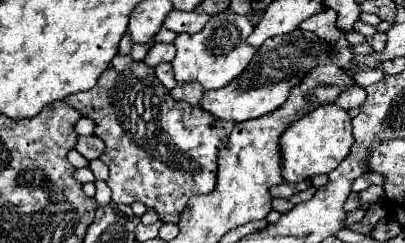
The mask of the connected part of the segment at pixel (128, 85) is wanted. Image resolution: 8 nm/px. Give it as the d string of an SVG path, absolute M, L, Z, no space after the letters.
M115 55L93 89L73 93L65 101L83 117L95 121L95 133L107 145L105 153L99 159L109 167L107 185L113 191L113 203L131 205L135 201L141 201L145 207L155 209L159 219L177 223L179 213L183 211L191 195L207 195L215 189L219 151L227 149L235 123L219 121L199 107L171 99L169 91L155 77L155 69L147 67L143 61L137 63L131 59L131 55Z

